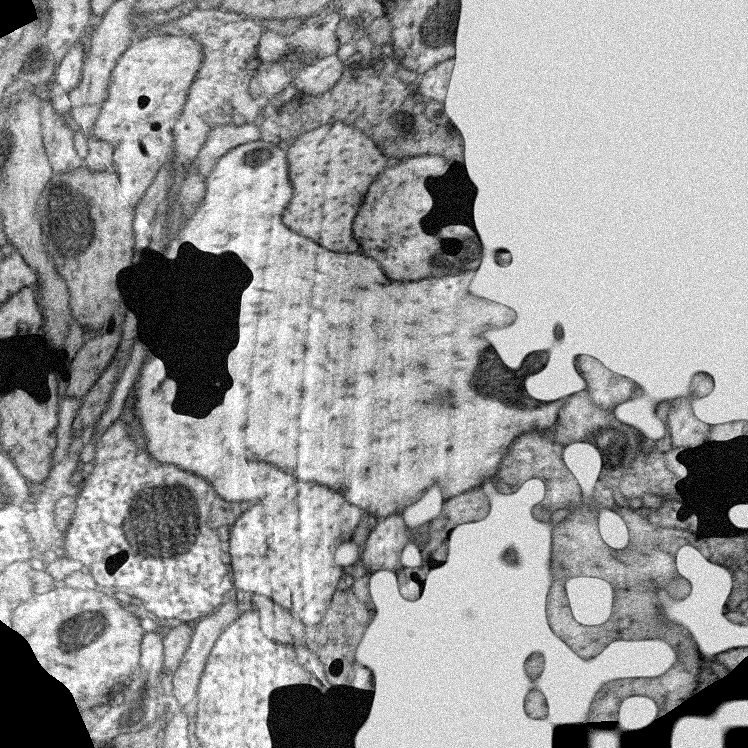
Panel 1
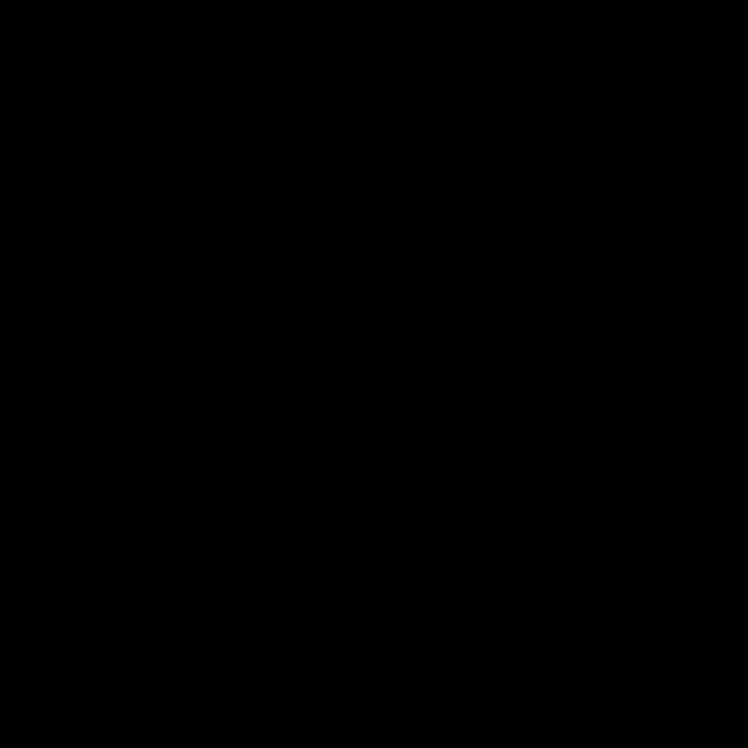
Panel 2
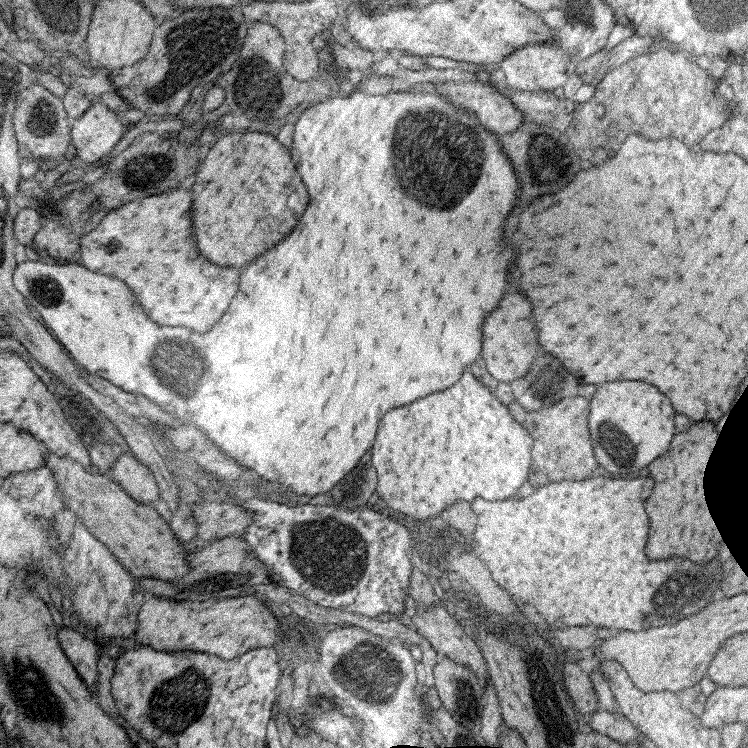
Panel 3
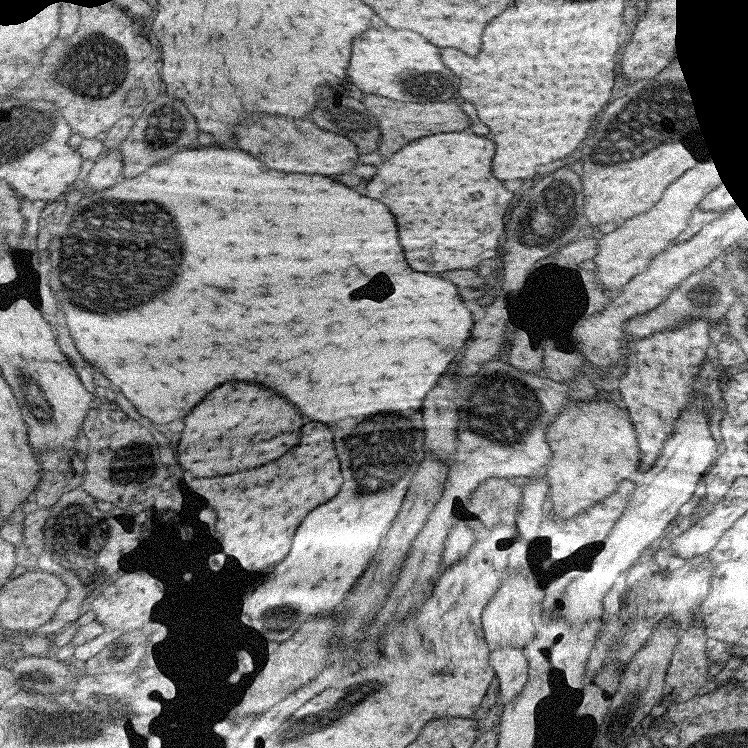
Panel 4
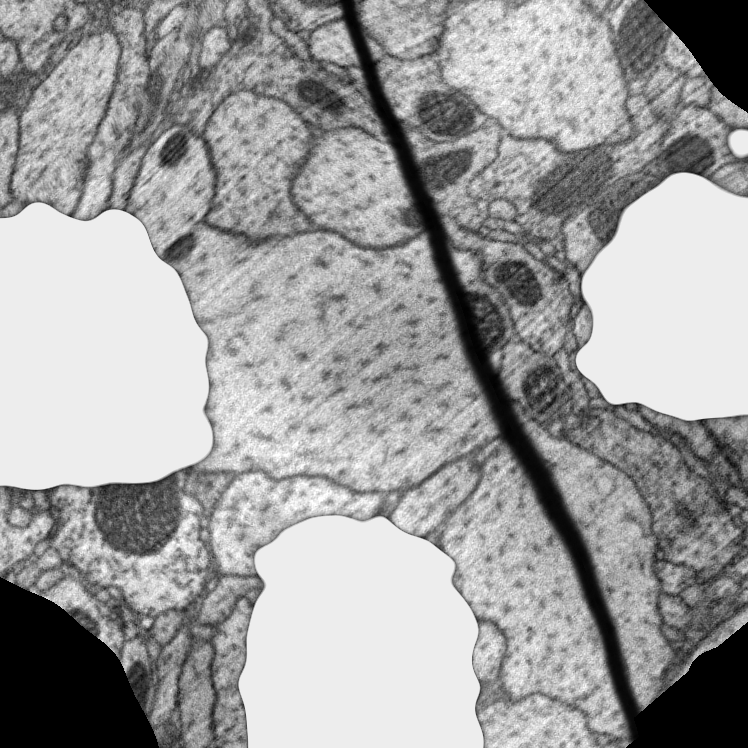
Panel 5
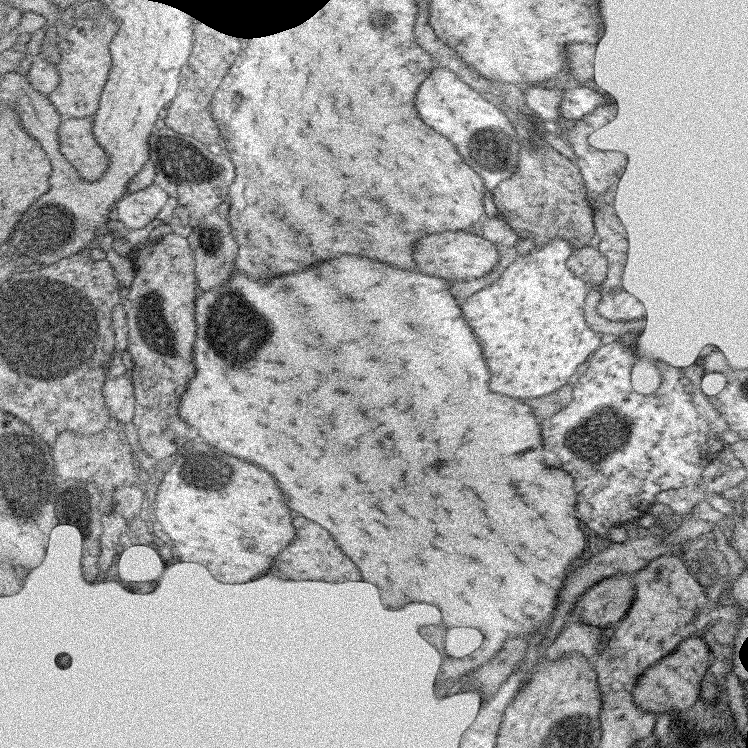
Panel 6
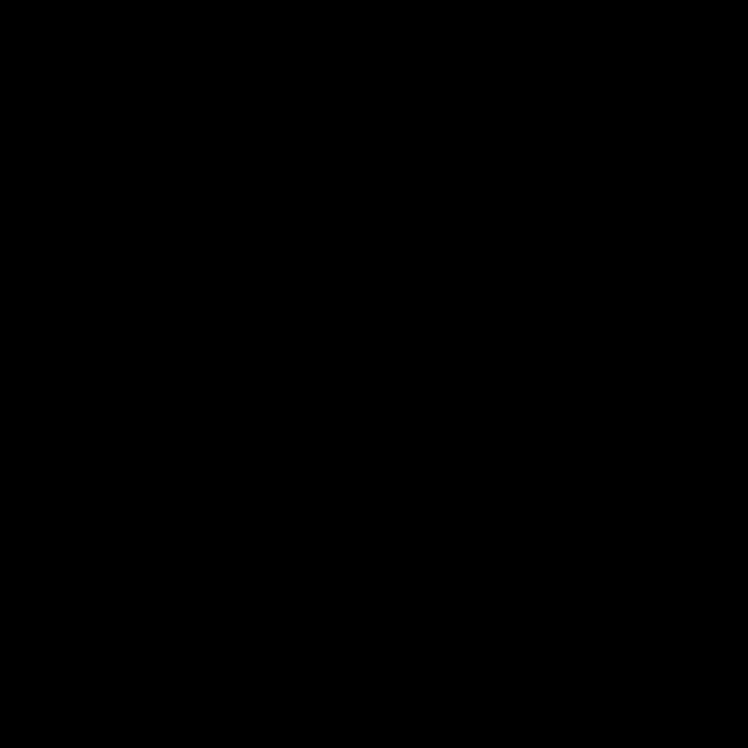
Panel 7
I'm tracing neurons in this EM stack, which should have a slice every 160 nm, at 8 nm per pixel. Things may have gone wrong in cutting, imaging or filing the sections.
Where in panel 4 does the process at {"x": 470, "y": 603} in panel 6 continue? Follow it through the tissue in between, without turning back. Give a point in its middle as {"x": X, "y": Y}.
{"x": 208, "y": 271}

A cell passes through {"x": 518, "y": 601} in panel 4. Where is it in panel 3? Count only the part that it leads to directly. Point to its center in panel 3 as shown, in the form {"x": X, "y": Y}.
{"x": 7, "y": 452}

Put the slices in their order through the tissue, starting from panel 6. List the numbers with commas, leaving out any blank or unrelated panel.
6, 1, 5, 3, 4

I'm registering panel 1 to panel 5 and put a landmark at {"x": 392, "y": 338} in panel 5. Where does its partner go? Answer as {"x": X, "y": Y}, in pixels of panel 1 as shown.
{"x": 393, "y": 372}

